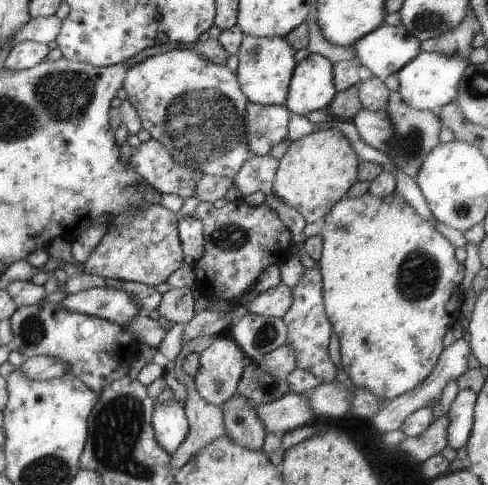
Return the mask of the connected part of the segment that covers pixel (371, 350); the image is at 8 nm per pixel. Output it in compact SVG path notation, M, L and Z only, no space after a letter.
M369 190L356 197L348 194L327 211L324 217L324 226L320 229L323 249L319 260L321 275L323 276L323 303L325 311L332 325L333 332L339 336L341 347L340 367L348 373L348 382L356 387L370 390L385 401L390 401L398 395L411 391L419 382L422 382L436 366L442 354L444 344L442 340L449 333L450 322L461 316L461 298L463 296L462 279L465 275L464 263L455 257L456 247L452 245L430 221L420 217L414 208L408 205L404 197L397 192L387 197L374 196Z

